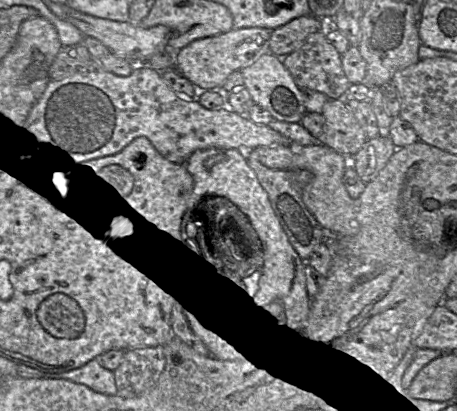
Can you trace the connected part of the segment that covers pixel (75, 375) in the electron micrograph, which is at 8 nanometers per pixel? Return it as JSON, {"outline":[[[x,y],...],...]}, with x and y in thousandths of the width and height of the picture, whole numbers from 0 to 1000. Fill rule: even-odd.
{"outline":[[[212,871],[155,903],[109,910],[109,920],[144,922],[182,934],[223,959],[256,961],[258,954],[249,903],[225,893]]]}

